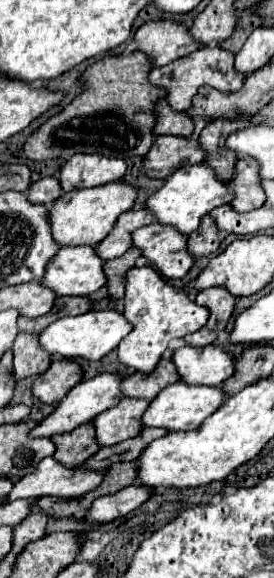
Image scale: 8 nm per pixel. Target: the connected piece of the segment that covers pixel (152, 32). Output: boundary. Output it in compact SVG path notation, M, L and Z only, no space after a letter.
M170 20L142 24L134 34L134 42L136 50L146 54L154 68L166 66L168 62L200 48L200 44L190 38L188 30Z

